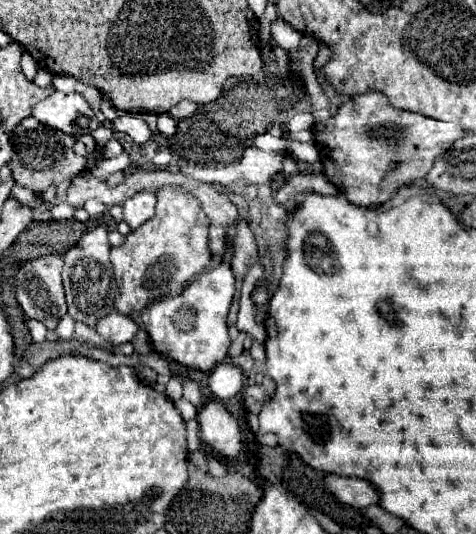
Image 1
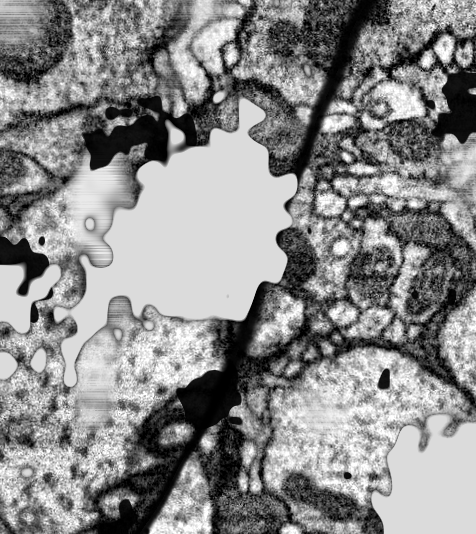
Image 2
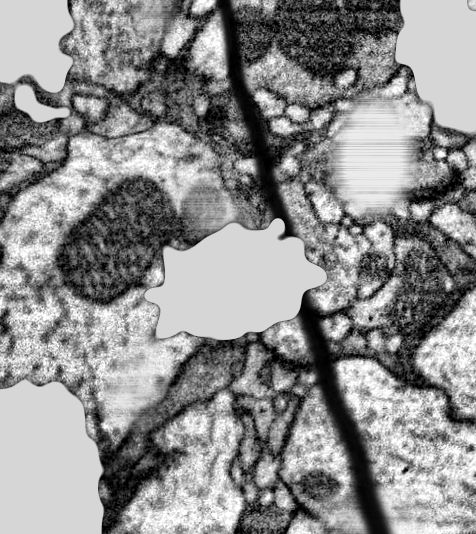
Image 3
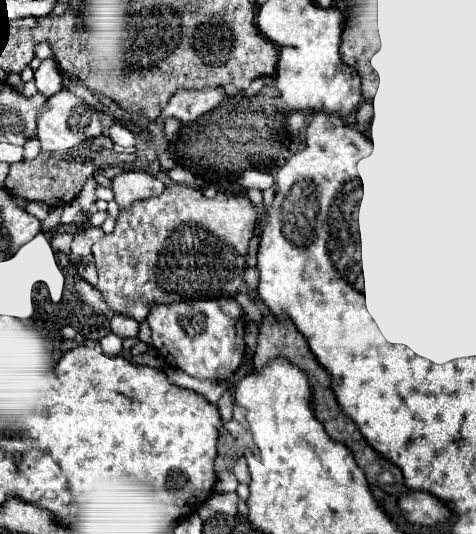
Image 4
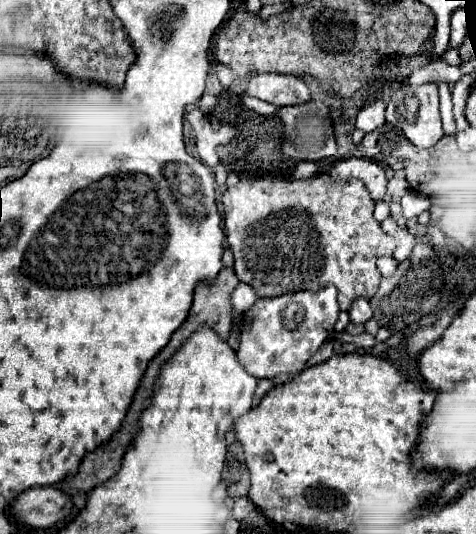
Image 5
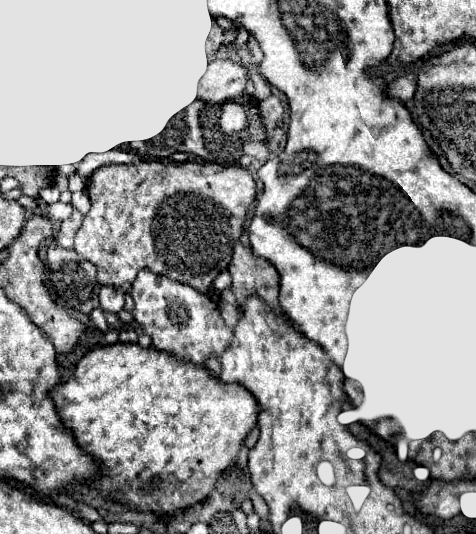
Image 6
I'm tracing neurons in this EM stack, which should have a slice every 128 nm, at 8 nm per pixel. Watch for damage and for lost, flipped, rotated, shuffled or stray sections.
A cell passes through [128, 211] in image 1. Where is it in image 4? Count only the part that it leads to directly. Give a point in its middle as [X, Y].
[130, 186]

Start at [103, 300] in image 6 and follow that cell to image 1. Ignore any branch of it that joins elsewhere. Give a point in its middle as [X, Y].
[117, 329]

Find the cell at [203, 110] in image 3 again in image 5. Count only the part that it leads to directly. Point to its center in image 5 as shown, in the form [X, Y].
[205, 134]

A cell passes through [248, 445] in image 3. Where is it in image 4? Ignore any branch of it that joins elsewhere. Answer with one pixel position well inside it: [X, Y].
[240, 471]

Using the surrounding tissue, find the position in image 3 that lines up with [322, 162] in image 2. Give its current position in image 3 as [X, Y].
[316, 172]

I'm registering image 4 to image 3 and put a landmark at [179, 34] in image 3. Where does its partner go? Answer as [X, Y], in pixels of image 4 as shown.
[321, 45]

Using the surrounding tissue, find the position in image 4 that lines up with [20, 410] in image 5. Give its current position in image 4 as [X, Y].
[464, 418]

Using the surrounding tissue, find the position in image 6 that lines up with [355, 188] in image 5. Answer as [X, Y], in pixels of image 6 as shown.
[116, 179]

